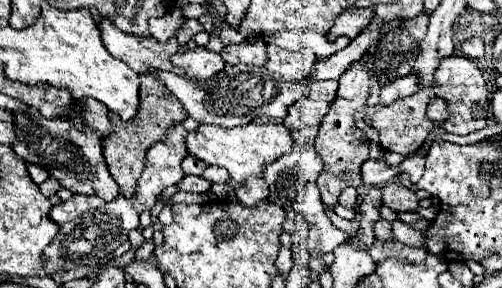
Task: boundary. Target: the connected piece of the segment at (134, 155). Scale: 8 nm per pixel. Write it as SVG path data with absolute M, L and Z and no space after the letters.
M142 74L140 76L140 110L136 112L136 118L130 122L124 122L116 118L116 114L108 112L110 124L112 124L112 134L102 138L102 154L108 164L108 170L112 178L116 180L120 194L126 198L132 198L136 182L144 170L144 154L152 142L158 142L164 138L164 130L172 122L182 122L188 118L184 106L178 102L178 98L164 86L164 82L152 74Z

